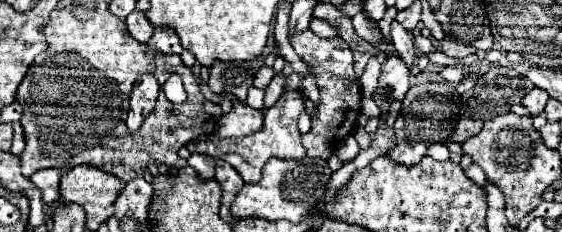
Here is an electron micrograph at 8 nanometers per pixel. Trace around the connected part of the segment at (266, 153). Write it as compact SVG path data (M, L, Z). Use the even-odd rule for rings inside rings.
M285 91L279 101L267 109L265 113L265 123L263 129L257 133L251 133L247 137L217 137L217 141L211 141L207 137L201 137L197 141L187 143L187 149L191 153L207 153L213 155L217 159L227 159L227 163L231 163L237 173L243 177L245 183L257 183L261 179L261 169L263 165L271 159L305 159L307 151L301 145L301 131L297 127L299 115L305 111L305 99L301 97L301 91Z

